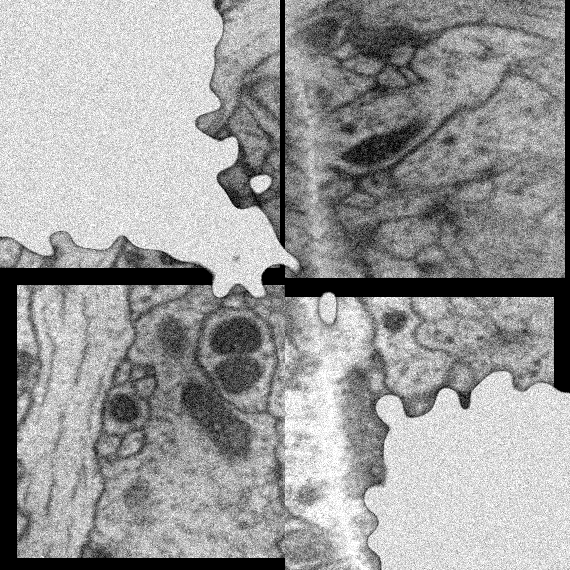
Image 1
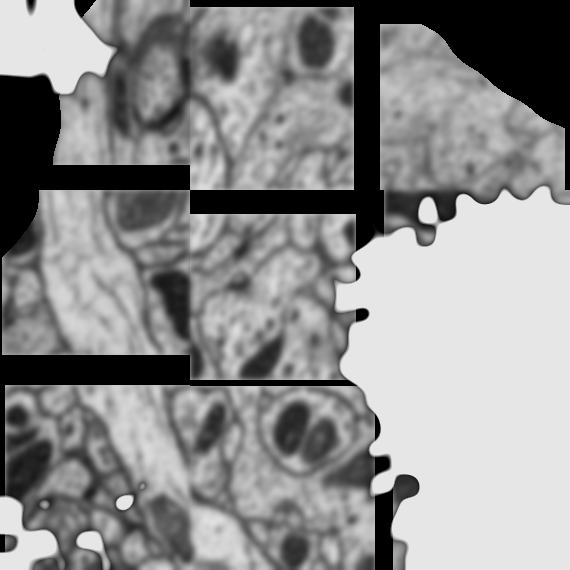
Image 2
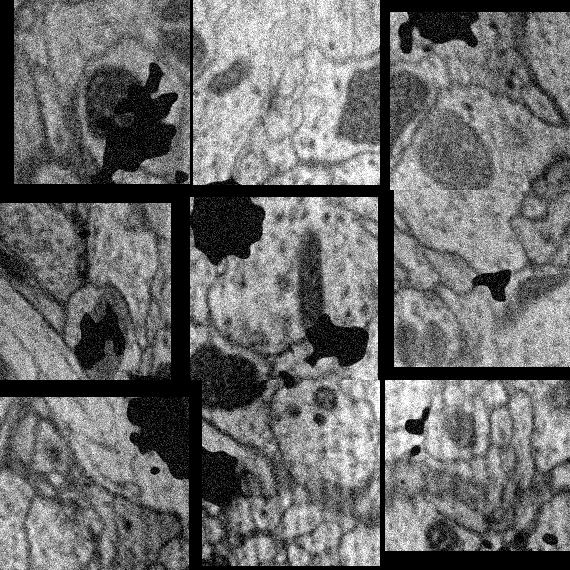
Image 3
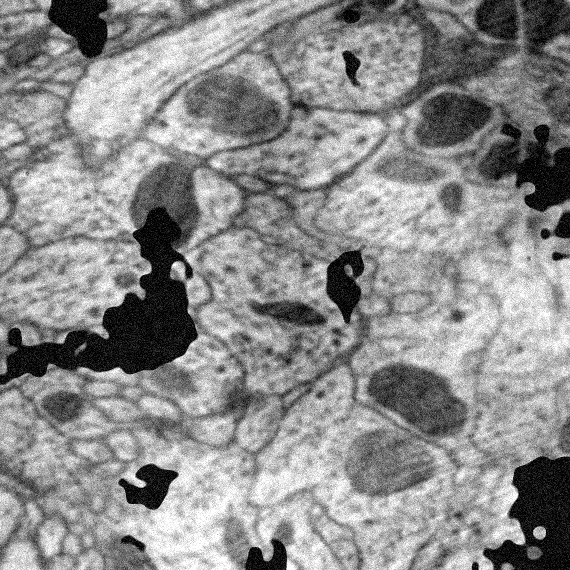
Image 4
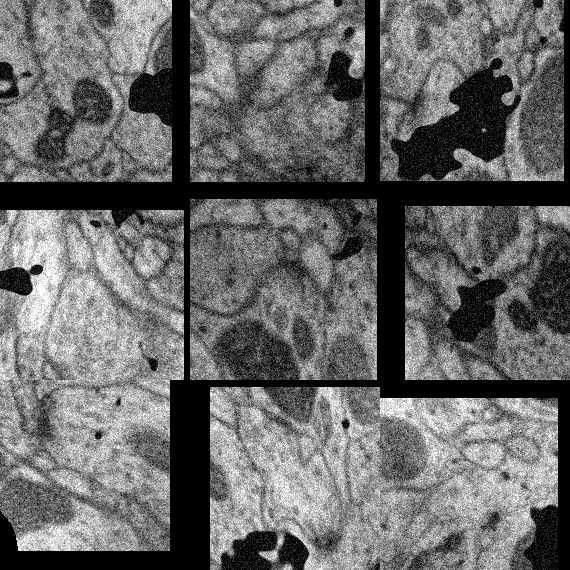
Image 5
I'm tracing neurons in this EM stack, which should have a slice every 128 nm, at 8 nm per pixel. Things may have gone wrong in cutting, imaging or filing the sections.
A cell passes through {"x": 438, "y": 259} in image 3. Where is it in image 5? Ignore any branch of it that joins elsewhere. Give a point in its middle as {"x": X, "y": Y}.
{"x": 218, "y": 271}

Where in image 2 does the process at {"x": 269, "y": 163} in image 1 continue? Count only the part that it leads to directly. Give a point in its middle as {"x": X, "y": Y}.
{"x": 191, "y": 289}

